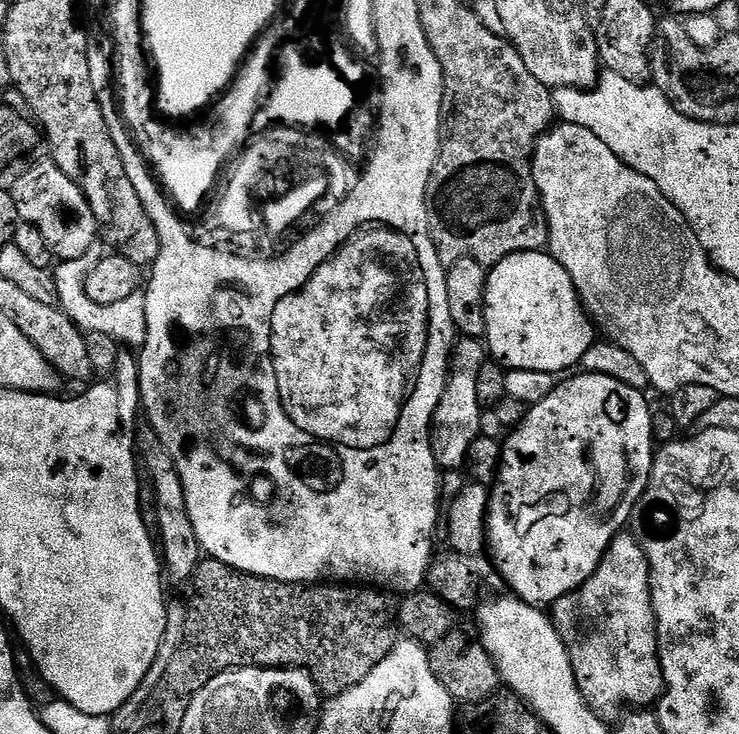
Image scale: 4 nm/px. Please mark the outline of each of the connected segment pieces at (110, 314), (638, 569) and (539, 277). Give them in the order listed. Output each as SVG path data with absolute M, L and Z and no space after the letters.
M101 243L92 244L86 254L76 259L61 261L53 271L56 286L57 303L67 316L75 322L77 328L85 333L94 332L114 338L116 342L128 348L141 348L146 340L146 298L143 289L136 289L127 298L119 302L96 303L86 294L85 278L88 272L104 255Z
M616 536L592 577L578 590L566 594L551 605L550 615L552 624L570 654L578 690L593 712L609 718L623 704L652 706L663 696L664 672L660 668L660 657L656 651L656 615L652 609L650 570L644 547L635 536Z
M544 250L515 252L491 265L484 295L484 317L487 355L505 369L564 374L575 369L586 350L598 340L592 317L584 311L570 274Z

